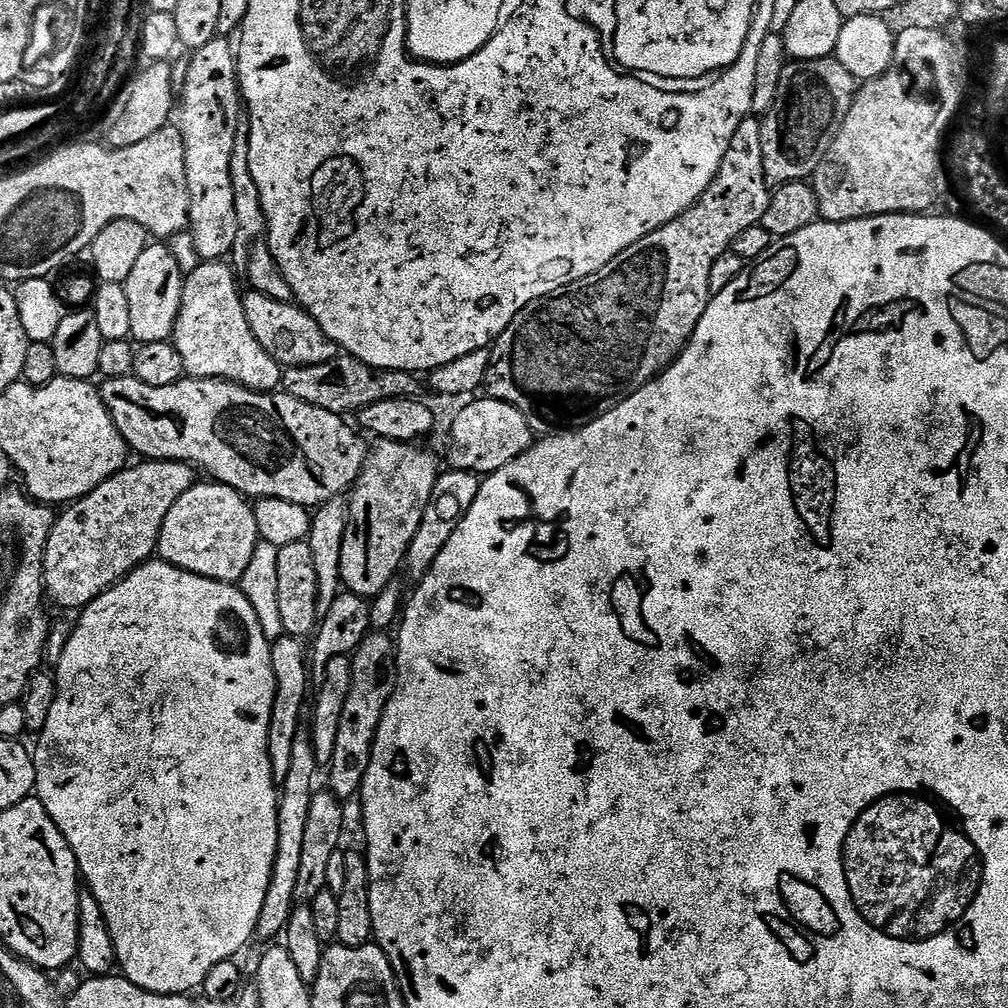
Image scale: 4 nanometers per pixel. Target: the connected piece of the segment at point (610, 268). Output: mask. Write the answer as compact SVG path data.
M756 118L740 123L718 174L700 199L681 216L622 250L622 254L606 262L590 278L582 278L554 294L538 298L518 313L490 348L492 361L486 392L491 399L517 408L527 418L533 433L579 430L626 402L626 398L676 363L676 357L692 339L702 314L706 314L714 262L731 249L734 238L742 230L761 223L766 214L772 192L762 166L760 125L761 121Z

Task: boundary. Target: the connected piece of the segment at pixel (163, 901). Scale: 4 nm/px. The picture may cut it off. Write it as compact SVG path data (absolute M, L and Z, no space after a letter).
M153 558L146 564L135 568L130 575L119 580L113 588L107 588L94 602L90 602L87 608L79 613L80 621L75 621L72 636L66 642L66 650L62 650L62 658L54 665L54 679L56 682L56 701L46 718L46 726L38 734L34 759L36 762L36 790L35 795L46 806L50 818L58 826L58 830L66 838L70 850L76 855L76 865L80 867L80 875L87 891L98 902L98 906L104 915L106 926L110 926L110 934L114 938L116 956L119 971L130 982L134 982L142 990L150 990L167 996L179 996L191 993L191 988L199 989L203 985L206 974L218 966L218 962L239 957L239 952L251 941L256 934L258 926L258 914L262 914L262 902L266 902L266 890L270 890L270 878L276 861L278 850L278 814L280 802L278 799L278 782L272 773L272 759L268 753L268 735L270 734L270 718L276 701L276 679L274 678L274 666L270 662L272 646L262 634L262 626L258 622L258 614L254 614L254 606L246 598L246 594L240 592L236 584L224 584L221 580L211 580L205 576L199 576L188 572L185 568L179 568L169 564L167 560Z

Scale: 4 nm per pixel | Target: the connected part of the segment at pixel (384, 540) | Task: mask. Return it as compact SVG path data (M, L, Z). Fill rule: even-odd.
M377 439L371 445L368 453L368 462L364 466L363 472L360 474L359 480L356 481L350 492L350 503L348 506L348 525L346 526L346 538L342 542L342 566L340 567L340 578L343 587L350 592L357 592L359 596L371 598L377 596L390 581L397 579L399 570L401 571L404 564L404 556L408 552L410 542L414 538L414 534L418 534L418 526L422 522L422 514L426 514L426 506L430 506L430 498L434 494L434 486L438 482L442 468L441 465L436 465L436 460L428 452L423 452L420 446L409 442L407 444L399 444L396 440L381 440Z

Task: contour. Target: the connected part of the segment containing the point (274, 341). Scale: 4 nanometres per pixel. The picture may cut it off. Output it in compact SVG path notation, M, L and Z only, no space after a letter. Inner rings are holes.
M255 290L243 293L246 320L254 330L254 336L266 354L273 356L284 368L301 368L302 366L318 366L322 362L330 362L341 355L342 349L331 340L314 322L310 313L305 312L299 304L278 302L266 294Z

